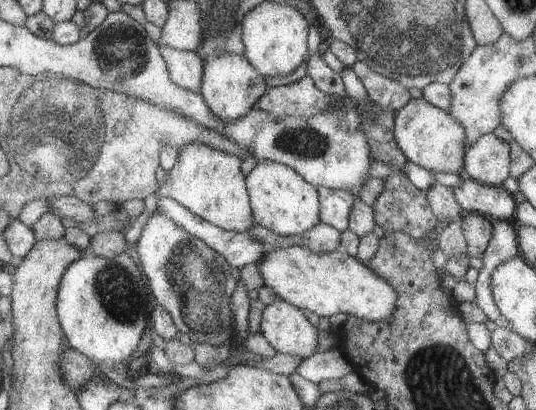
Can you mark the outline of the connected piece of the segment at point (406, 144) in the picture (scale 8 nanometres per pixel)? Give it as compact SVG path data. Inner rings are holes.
M422 97L410 99L404 108L395 111L393 123L396 146L408 162L429 172L463 173L465 132L447 111L432 106Z

